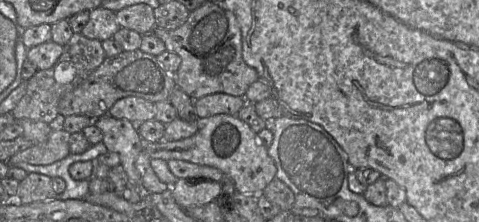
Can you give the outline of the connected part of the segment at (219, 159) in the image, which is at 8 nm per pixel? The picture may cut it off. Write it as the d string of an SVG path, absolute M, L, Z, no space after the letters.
M218 114L201 121L198 132L189 138L177 141L163 139L158 142L143 140L143 150L152 159L184 160L217 168L232 180L240 193L258 197L263 195L265 187L276 178L277 168L268 154L268 149L257 138L257 134L237 116Z

